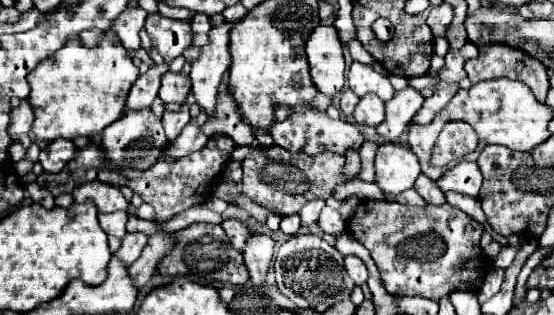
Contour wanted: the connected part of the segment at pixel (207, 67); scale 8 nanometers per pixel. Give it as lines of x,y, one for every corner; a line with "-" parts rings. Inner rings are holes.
223,22
209,30
209,44
201,48
201,54
193,62
193,68
189,74
193,80
191,90
197,98
197,104
205,108
207,114
213,112
217,88
221,84
223,74
231,66
231,54
229,54
231,28
233,28
231,22

